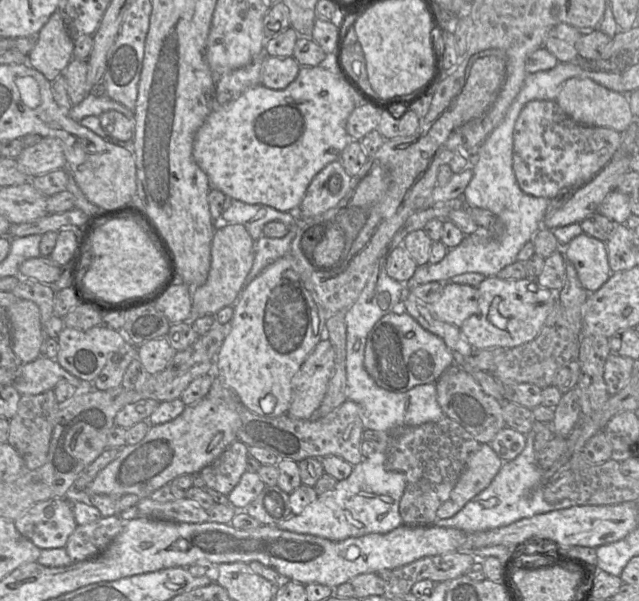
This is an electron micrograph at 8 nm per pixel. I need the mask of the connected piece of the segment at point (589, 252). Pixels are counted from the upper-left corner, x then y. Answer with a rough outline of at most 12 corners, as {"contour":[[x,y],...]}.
{"contour":[[582,233],[561,248],[587,292],[611,276],[605,242]]}

